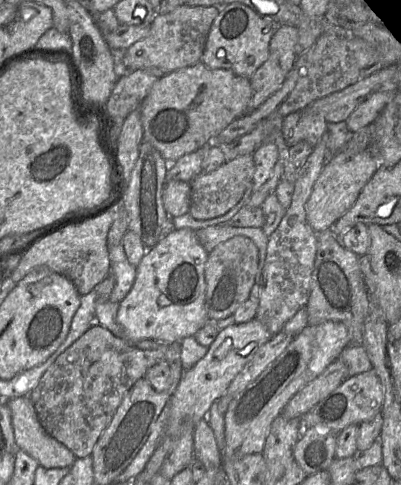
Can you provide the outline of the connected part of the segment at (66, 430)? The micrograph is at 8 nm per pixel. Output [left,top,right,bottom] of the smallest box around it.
[29,323,170,458]

